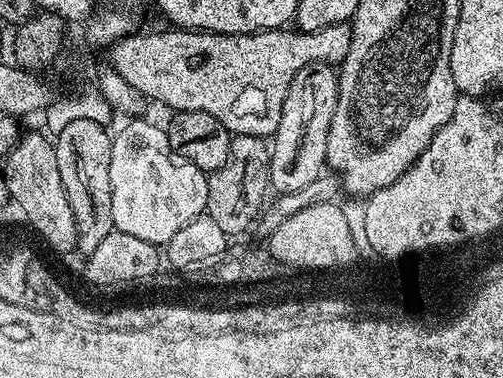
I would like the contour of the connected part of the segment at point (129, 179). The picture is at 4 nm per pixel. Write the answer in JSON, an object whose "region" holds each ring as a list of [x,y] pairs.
{"region":[[[134,117],[112,135],[112,221],[114,230],[140,237],[155,245],[172,241],[184,225],[196,221],[196,217],[206,214],[208,205],[208,175],[192,161],[182,159],[172,149],[170,137],[165,126],[157,127],[143,117]]]}

